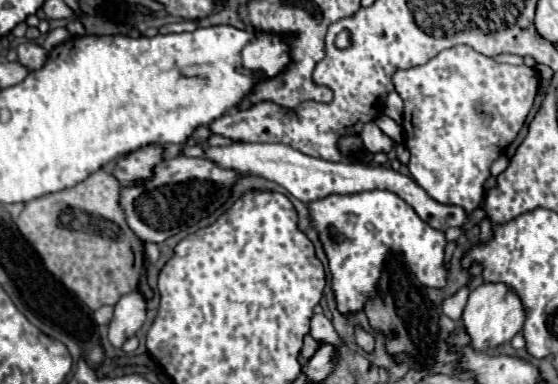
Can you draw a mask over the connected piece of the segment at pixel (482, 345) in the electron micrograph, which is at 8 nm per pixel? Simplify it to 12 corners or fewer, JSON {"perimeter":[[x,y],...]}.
{"perimeter":[[505,283],[475,287],[461,323],[475,349],[511,341],[525,307]]}

